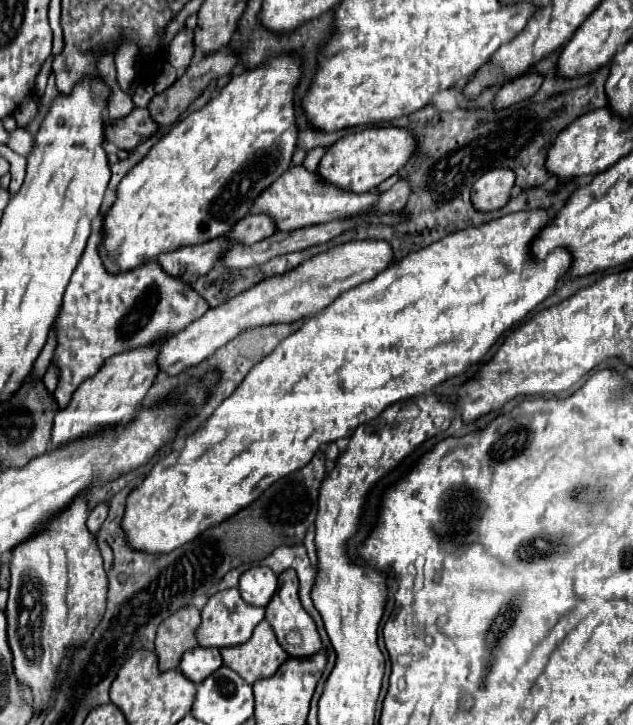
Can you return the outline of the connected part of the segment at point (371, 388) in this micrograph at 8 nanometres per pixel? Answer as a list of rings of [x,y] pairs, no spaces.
[[[538,207],[538,209],[510,213],[510,215],[504,215],[500,219],[492,219],[488,223],[482,223],[478,227],[468,227],[468,229],[462,229],[458,233],[452,233],[450,237],[444,237],[442,241],[436,241],[436,243],[432,243],[432,245],[428,245],[428,247],[424,247],[420,251],[414,251],[414,253],[402,257],[402,261],[396,261],[394,265],[390,265],[390,269],[382,271],[372,281],[362,283],[362,285],[342,293],[322,313],[318,313],[316,317],[310,317],[308,321],[304,321],[304,325],[296,333],[286,337],[274,349],[274,353],[264,357],[246,375],[242,385],[238,385],[238,389],[210,415],[210,419],[202,427],[198,427],[196,433],[186,437],[186,441],[184,441],[184,445],[180,449],[172,449],[162,459],[158,459],[158,463],[148,473],[148,477],[128,495],[122,527],[124,527],[126,535],[128,535],[130,547],[142,549],[142,551],[148,551],[148,553],[174,551],[176,547],[196,539],[204,529],[208,529],[208,527],[212,527],[216,523],[222,523],[230,515],[238,513],[246,505],[250,505],[274,481],[286,477],[288,473],[292,473],[296,469],[302,469],[314,457],[314,453],[320,449],[320,445],[336,441],[340,437],[350,437],[358,425],[376,419],[388,405],[392,405],[396,401],[404,401],[404,399],[416,397],[416,395],[422,395],[422,393],[428,393],[428,391],[432,391],[432,387],[444,383],[450,377],[462,375],[470,365],[482,361],[484,355],[494,347],[494,343],[508,329],[512,329],[516,323],[520,323],[536,305],[540,305],[546,297],[550,297],[556,291],[556,287],[562,283],[564,275],[570,271],[572,253],[566,248],[557,248],[541,259],[532,255],[534,239],[542,233],[542,229],[546,229],[546,225],[550,225],[552,219],[554,219],[554,209]]]

